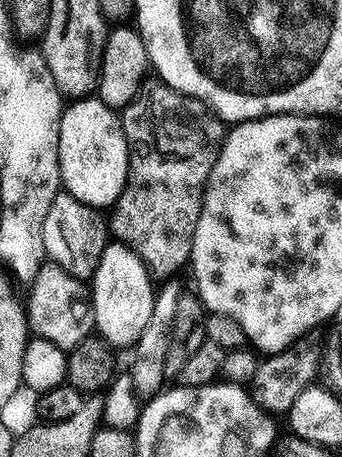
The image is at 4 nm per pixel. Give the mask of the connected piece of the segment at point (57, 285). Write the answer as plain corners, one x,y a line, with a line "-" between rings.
45,262
31,285
32,298
26,304
30,328
39,339
54,342
54,346
71,350
88,336
93,335
96,323
92,309
92,294
89,285
62,270
62,266

